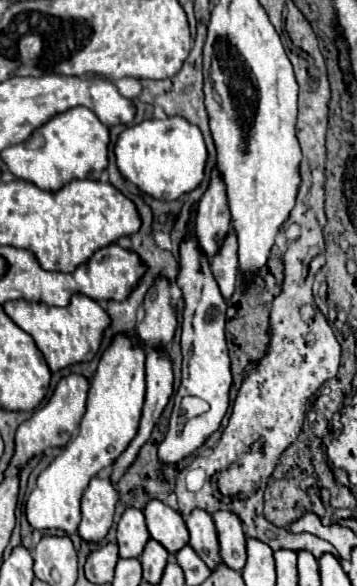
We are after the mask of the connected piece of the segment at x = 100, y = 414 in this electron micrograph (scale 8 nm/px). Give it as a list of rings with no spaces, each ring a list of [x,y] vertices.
[[[127,332],[117,334],[105,348],[97,372],[91,380],[87,396],[87,412],[81,420],[77,436],[67,448],[37,476],[37,484],[27,498],[25,514],[37,530],[63,530],[75,534],[81,512],[81,494],[89,480],[99,470],[113,464],[113,460],[129,446],[135,438],[141,418],[141,406],[145,398],[145,346],[143,342]]]

